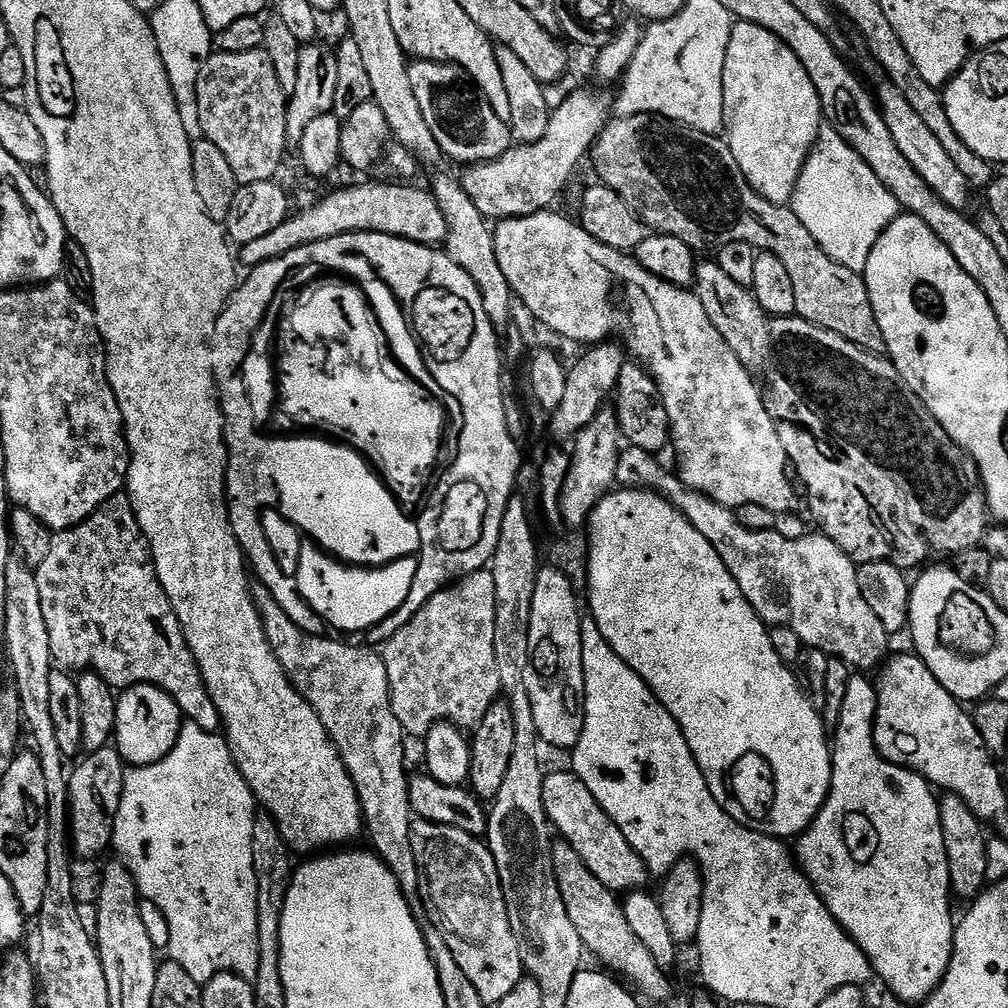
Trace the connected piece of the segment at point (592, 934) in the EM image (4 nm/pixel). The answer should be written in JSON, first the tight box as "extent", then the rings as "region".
{"extent":[552,843,674,1002],"region":[[[553,843],[552,857],[554,878],[558,878],[558,890],[562,890],[566,914],[570,914],[570,923],[574,925],[574,930],[578,930],[578,938],[582,938],[585,949],[591,955],[593,952],[605,964],[601,965],[609,973],[627,981],[645,1001],[648,999],[665,1002],[671,999],[674,995],[672,980],[668,977],[671,975],[660,968],[658,962],[654,962],[654,954],[650,954],[650,950],[646,950],[646,946],[642,946],[642,941],[635,936],[634,930],[630,930],[630,922],[626,922],[624,905],[618,899],[617,893],[602,886],[602,882],[598,882],[598,878],[590,874],[586,862],[578,858],[571,844]]]}

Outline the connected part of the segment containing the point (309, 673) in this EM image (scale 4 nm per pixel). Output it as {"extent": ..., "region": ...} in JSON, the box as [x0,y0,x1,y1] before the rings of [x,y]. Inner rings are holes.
{"extent":[251,582,426,918],"region":[[[259,582],[251,585],[252,601],[256,609],[260,611],[262,626],[266,630],[268,645],[274,650],[282,670],[287,674],[288,680],[296,688],[306,702],[318,714],[322,726],[330,734],[330,738],[336,744],[340,757],[344,759],[346,770],[356,787],[356,793],[360,799],[360,814],[364,817],[366,836],[372,839],[371,851],[379,856],[380,861],[385,864],[398,878],[398,886],[404,897],[408,899],[410,910],[417,918],[423,917],[426,912],[426,904],[422,896],[422,877],[418,860],[414,858],[414,846],[410,842],[410,830],[414,813],[410,806],[408,797],[408,782],[410,772],[404,769],[404,740],[406,733],[404,727],[394,718],[394,706],[390,694],[390,678],[386,674],[386,662],[383,655],[375,647],[363,646],[359,648],[356,644],[343,644],[340,640],[323,640],[312,632],[303,632],[278,606],[274,594]]]}

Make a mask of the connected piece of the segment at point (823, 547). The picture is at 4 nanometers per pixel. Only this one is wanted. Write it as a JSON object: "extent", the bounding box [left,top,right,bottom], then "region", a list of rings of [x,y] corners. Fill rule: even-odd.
{"extent":[616,447,890,670],"region":[[[625,447],[620,453],[616,471],[617,481],[625,488],[646,488],[649,492],[659,492],[660,495],[665,496],[688,519],[690,526],[694,526],[694,530],[698,530],[698,534],[702,534],[702,538],[706,538],[706,542],[710,542],[714,550],[718,550],[718,558],[726,562],[742,594],[746,594],[750,606],[765,624],[769,626],[781,624],[794,630],[794,634],[798,634],[800,641],[808,648],[822,650],[829,658],[846,662],[856,670],[868,670],[864,668],[872,668],[877,663],[876,668],[889,655],[890,634],[882,626],[882,622],[878,622],[870,606],[866,606],[866,598],[862,598],[862,590],[858,590],[856,561],[848,557],[829,536],[807,534],[797,541],[791,541],[782,538],[776,531],[746,530],[746,526],[738,522],[733,509],[722,506],[706,494],[688,487],[675,471],[667,472],[656,460],[659,459],[646,450]]]}

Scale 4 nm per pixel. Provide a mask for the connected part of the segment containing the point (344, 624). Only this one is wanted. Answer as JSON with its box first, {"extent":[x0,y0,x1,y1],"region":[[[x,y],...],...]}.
{"extent":[294,542,419,632],"region":[[[311,542],[303,543],[299,568],[294,577],[296,588],[305,605],[311,608],[332,627],[342,632],[371,631],[400,608],[409,597],[419,561],[404,557],[386,565],[374,567],[349,566]]]}

